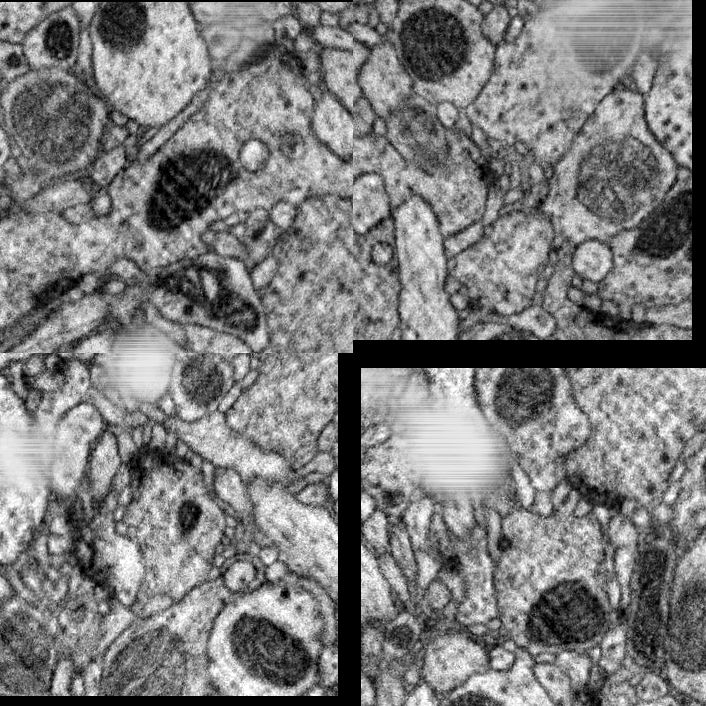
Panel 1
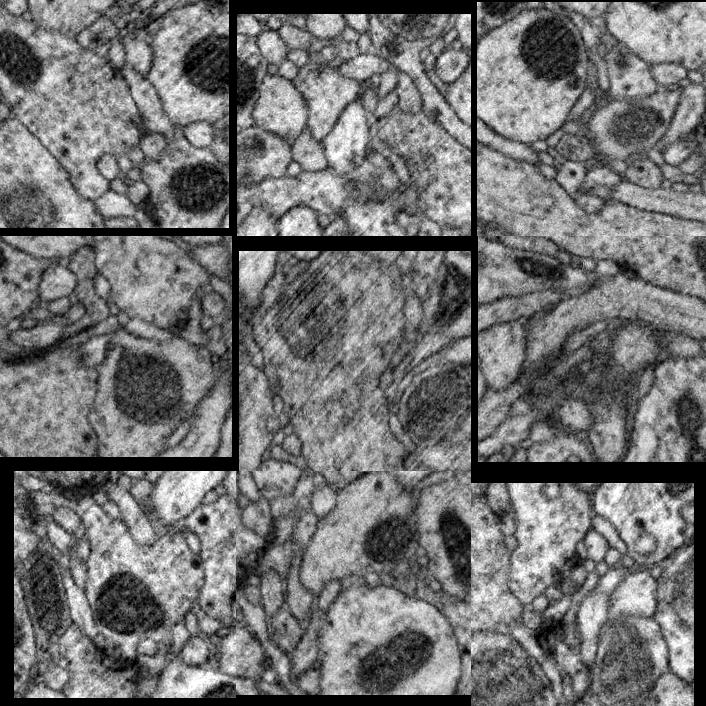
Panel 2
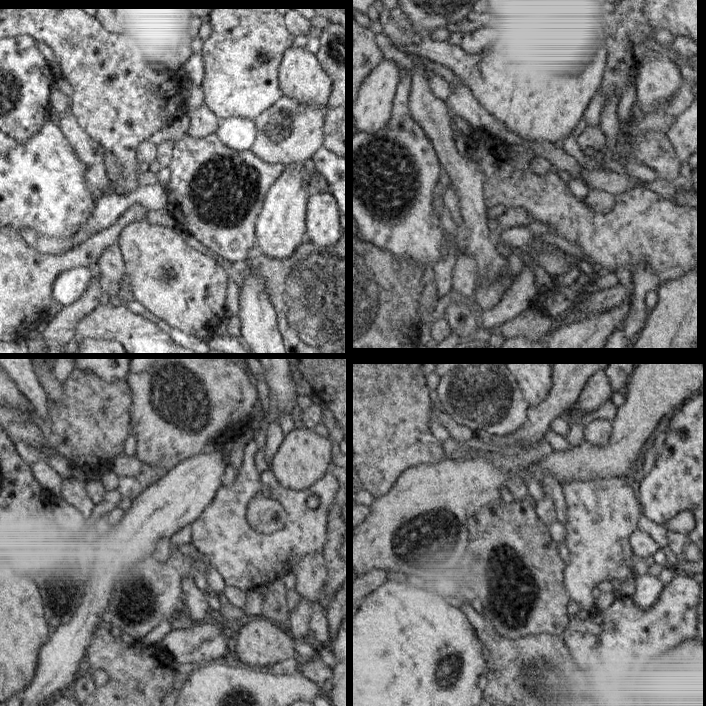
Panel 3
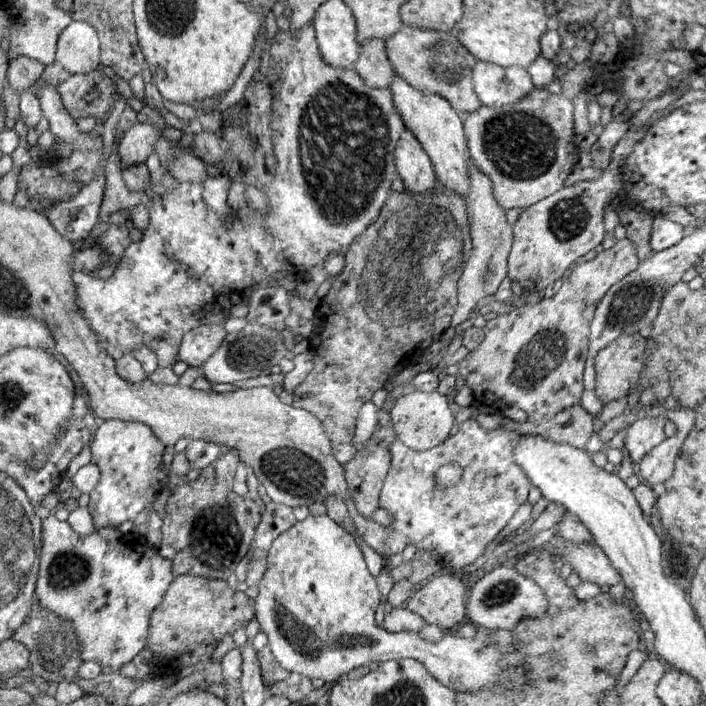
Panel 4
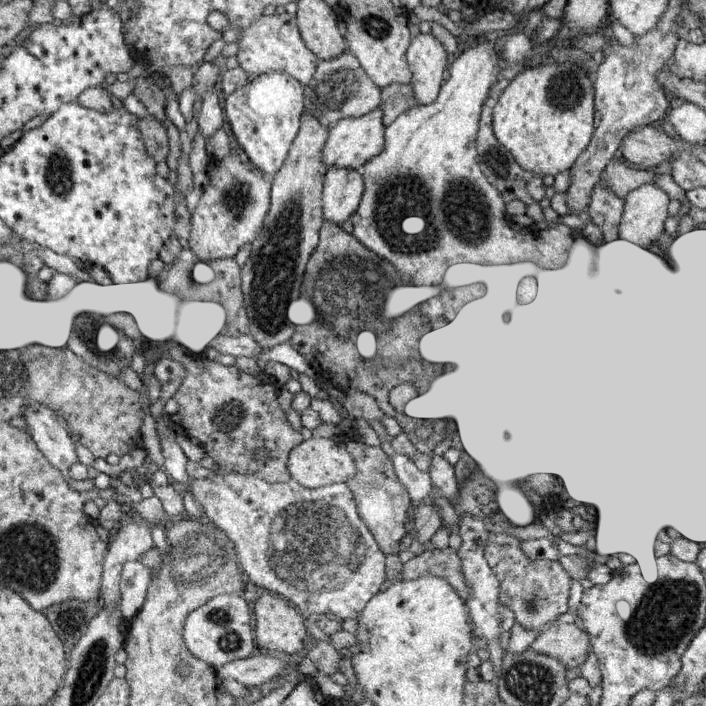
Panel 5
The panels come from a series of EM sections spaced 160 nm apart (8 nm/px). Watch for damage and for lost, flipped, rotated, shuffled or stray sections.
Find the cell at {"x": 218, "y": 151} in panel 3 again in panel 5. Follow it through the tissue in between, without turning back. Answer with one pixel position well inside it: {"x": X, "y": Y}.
{"x": 234, "y": 204}

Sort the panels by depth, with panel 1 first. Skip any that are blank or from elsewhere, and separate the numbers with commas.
1, 2, 3, 4, 5

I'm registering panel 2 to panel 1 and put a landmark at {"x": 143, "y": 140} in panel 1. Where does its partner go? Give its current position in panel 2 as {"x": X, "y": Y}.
{"x": 534, "y": 147}

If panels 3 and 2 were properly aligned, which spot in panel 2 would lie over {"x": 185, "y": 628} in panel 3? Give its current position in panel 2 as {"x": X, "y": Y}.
{"x": 174, "y": 636}

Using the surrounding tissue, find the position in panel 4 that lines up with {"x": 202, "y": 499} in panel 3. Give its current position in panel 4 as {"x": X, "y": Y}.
{"x": 518, "y": 458}

